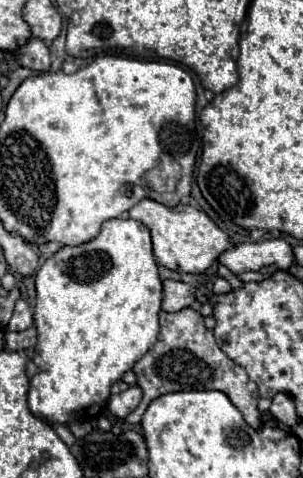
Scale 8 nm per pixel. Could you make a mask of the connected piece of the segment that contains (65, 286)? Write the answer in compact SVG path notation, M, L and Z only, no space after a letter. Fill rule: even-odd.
M109 219L103 223L101 233L81 245L73 245L73 247L63 247L59 249L55 255L51 255L37 271L35 275L35 287L37 287L37 299L35 299L35 327L37 327L37 345L35 345L35 365L37 365L37 375L31 379L31 387L29 387L29 411L37 417L43 419L47 423L53 421L57 425L63 423L75 423L75 421L91 421L95 419L105 407L107 407L107 399L111 395L111 385L117 383L125 371L133 369L133 365L137 363L137 359L141 359L157 341L159 335L159 311L161 311L161 299L163 299L163 289L161 289L161 279L159 279L159 269L153 257L153 249L151 249L151 235L149 229L135 221L135 219Z

